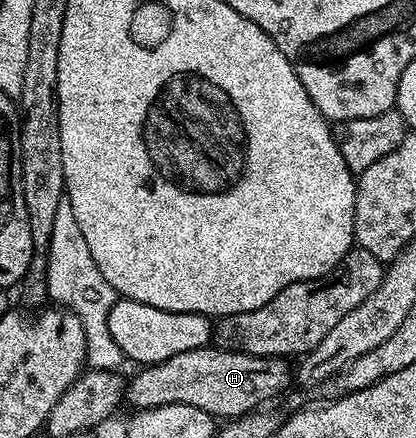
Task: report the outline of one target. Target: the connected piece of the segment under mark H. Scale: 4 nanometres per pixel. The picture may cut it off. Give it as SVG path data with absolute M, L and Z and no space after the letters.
M204 347L201 349L194 349L193 351L181 351L181 355L173 355L169 359L165 359L157 365L149 365L138 370L139 374L136 375L132 381L128 380L125 385L125 401L126 404L131 404L132 410L138 411L140 409L152 409L153 407L161 407L162 405L188 405L189 407L201 407L207 413L211 414L216 419L234 419L243 417L246 413L256 412L266 401L271 401L287 384L293 381L292 366L289 367L288 362L281 357L258 357L257 355L249 355L248 353L235 353L232 349L217 349L214 347Z

